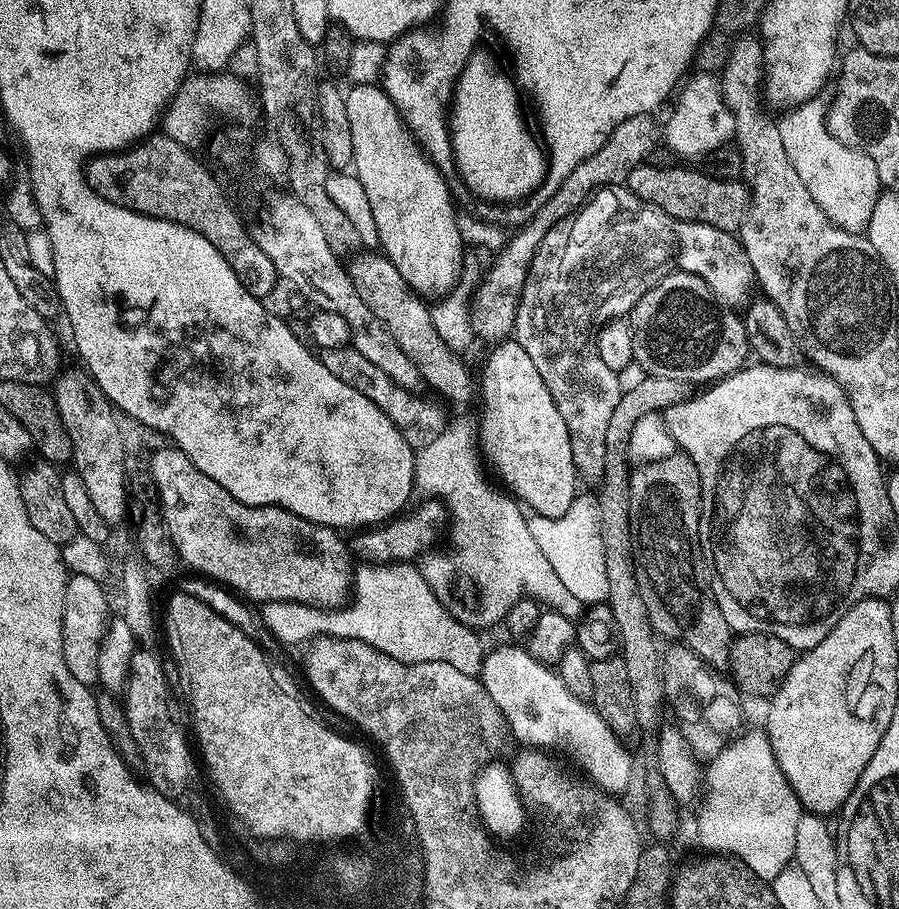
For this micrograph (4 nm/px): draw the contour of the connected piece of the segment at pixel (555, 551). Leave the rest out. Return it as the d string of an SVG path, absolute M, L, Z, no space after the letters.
M578 494L570 502L570 510L558 518L535 514L528 516L530 534L538 542L538 550L550 562L554 574L578 598L581 605L603 604L608 599L606 582L606 550L602 546L602 526L598 526L598 502L595 495Z

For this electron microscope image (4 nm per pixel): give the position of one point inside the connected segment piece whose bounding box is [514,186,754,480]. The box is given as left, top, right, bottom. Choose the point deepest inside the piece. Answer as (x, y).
(595, 266)

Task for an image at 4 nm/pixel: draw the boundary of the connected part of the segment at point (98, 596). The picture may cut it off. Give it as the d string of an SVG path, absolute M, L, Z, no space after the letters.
M69 575L66 598L62 598L62 658L78 682L92 686L98 681L98 646L110 618L105 585L94 578Z

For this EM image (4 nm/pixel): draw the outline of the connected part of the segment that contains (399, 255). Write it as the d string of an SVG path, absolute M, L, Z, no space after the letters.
M352 84L349 89L344 92L344 101L346 118L350 122L350 139L354 141L352 168L366 190L367 201L370 202L378 238L381 239L379 251L388 255L385 256L387 263L392 264L398 274L402 274L413 292L447 294L461 279L460 259L466 251L456 221L458 208L457 205L452 205L452 196L448 193L449 181L432 165L415 136L404 125L404 120L398 114L394 102L390 102L390 98L384 93L383 87L376 84Z

